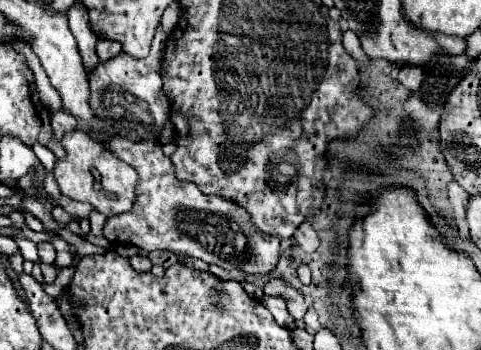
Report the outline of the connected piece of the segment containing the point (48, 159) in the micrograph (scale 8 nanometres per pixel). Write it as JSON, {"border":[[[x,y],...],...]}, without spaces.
{"border":[[[35,144],[35,146],[33,146],[33,152],[35,152],[37,158],[41,160],[41,164],[43,164],[49,172],[53,172],[53,168],[55,168],[55,164],[57,164],[55,154],[53,154],[49,148],[43,148],[41,144]]]}

